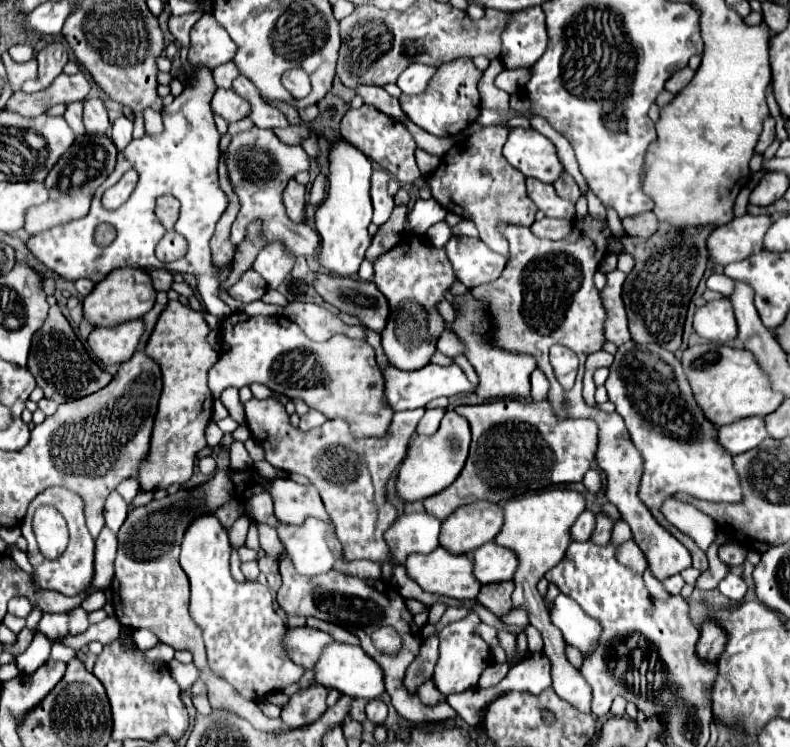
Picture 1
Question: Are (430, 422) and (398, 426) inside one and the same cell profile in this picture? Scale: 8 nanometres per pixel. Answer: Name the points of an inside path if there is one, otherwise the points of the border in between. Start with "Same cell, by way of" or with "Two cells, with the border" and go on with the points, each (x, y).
Two cells, with the border (416, 434), (417, 425), (419, 424), (419, 421), (423, 418), (426, 408)

